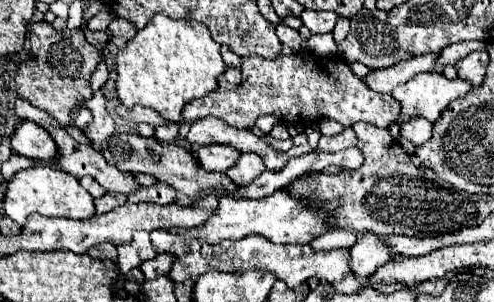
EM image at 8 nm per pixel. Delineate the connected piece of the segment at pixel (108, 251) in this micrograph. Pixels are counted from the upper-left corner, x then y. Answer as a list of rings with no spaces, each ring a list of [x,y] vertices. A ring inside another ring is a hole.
[[[103,244],[103,246],[95,246],[89,250],[91,258],[99,258],[99,260],[115,260],[117,258],[117,248],[113,244]]]

